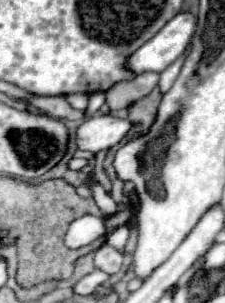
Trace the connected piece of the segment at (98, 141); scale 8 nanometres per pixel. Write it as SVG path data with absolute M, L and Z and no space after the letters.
M94 115L76 129L76 147L90 153L106 151L112 145L120 143L130 127L132 123L126 119L112 115Z

